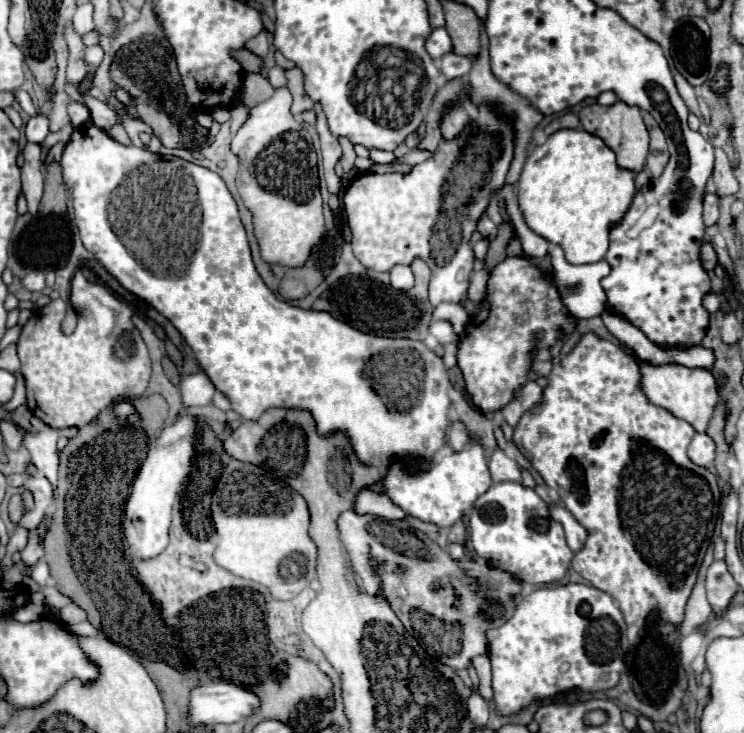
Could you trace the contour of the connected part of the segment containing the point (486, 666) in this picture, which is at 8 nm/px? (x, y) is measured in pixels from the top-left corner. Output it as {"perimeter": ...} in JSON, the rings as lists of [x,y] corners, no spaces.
{"perimeter":[[[476,656],[472,660],[472,666],[476,668],[476,674],[478,674],[478,680],[480,680],[478,692],[486,700],[492,700],[494,690],[492,690],[492,666],[490,666],[490,658],[488,656]]]}

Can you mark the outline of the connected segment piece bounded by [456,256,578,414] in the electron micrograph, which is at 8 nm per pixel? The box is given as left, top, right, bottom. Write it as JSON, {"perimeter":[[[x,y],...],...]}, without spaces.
{"perimeter":[[[506,256],[490,272],[486,294],[480,302],[480,312],[472,318],[470,326],[458,334],[456,346],[456,364],[462,370],[466,392],[472,398],[472,404],[484,414],[498,412],[508,406],[516,392],[528,382],[528,374],[536,360],[536,352],[548,350],[556,340],[566,340],[576,330],[576,318],[568,312],[562,302],[560,290],[552,276],[544,274],[538,266],[538,260],[532,256]]]}

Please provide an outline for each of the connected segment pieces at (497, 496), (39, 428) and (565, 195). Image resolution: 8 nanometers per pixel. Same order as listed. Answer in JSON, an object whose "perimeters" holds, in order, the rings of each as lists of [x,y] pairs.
{"perimeters":[[[[520,482],[492,484],[470,510],[470,536],[478,556],[486,558],[490,566],[504,568],[526,584],[560,582],[574,552],[568,548],[562,526],[552,520],[548,504]]],[[[36,416],[30,420],[36,430],[36,434],[24,438],[24,446],[32,454],[34,466],[50,480],[52,488],[58,484],[58,454],[56,454],[56,442],[60,438],[60,430],[50,430],[50,426],[44,424]]],[[[564,128],[528,154],[518,180],[518,204],[530,230],[560,244],[568,262],[590,264],[606,256],[610,224],[622,220],[636,194],[634,178],[634,172],[616,164],[616,154],[602,138]]]]}

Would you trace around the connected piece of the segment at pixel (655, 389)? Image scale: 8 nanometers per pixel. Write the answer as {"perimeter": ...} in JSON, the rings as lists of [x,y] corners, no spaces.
{"perimeter":[[[642,364],[642,390],[646,398],[672,412],[674,416],[686,420],[696,432],[704,434],[708,428],[708,422],[714,414],[714,408],[718,404],[718,392],[716,392],[716,380],[710,370],[706,368],[688,368],[682,364],[664,364],[664,366],[652,366]]]}

